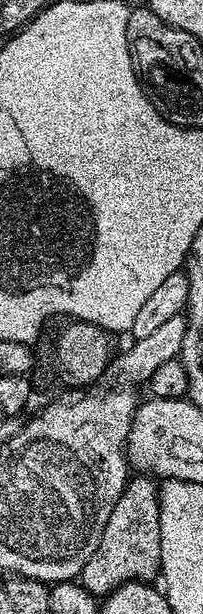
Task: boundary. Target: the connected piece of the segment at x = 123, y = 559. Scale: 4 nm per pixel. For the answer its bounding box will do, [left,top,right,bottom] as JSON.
[79,476,160,596]

